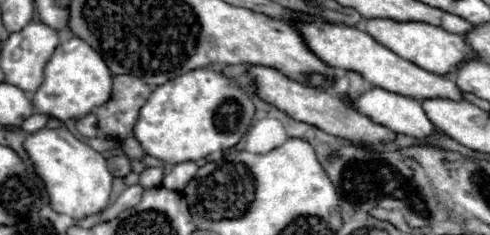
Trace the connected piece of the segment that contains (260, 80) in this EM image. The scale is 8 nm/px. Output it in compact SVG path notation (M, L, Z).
M254 65L248 67L248 77L254 81L256 85L256 95L260 99L264 99L266 103L274 105L276 109L284 111L286 115L290 115L296 121L314 125L318 129L322 129L324 133L330 133L334 137L342 137L354 143L364 143L364 145L374 145L374 143L388 143L396 139L396 133L392 129L386 129L384 125L378 125L374 121L370 121L370 117L354 111L352 107L344 105L342 101L338 101L334 95L314 89L310 85L304 83L296 83L292 79L288 79L286 75L282 75L280 71L272 69L272 67L262 67L262 65Z

